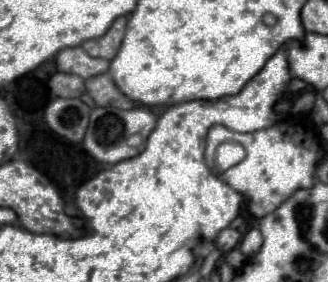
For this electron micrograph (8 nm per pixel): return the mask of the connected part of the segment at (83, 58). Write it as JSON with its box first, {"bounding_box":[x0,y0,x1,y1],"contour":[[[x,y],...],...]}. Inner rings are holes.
{"bounding_box":[56,47,108,79],"contour":[[[72,47],[72,49],[62,49],[56,55],[56,69],[62,73],[72,73],[82,79],[88,79],[98,73],[104,73],[108,69],[108,61],[90,57],[82,47]]]}

